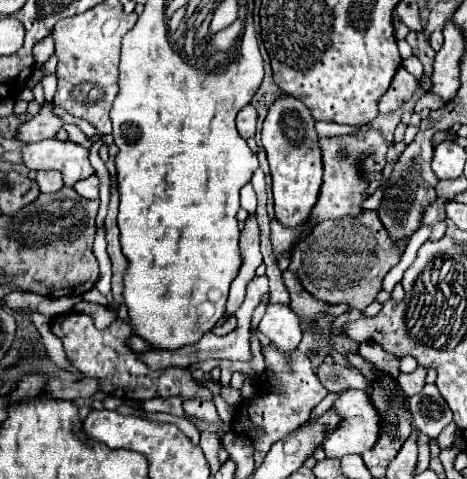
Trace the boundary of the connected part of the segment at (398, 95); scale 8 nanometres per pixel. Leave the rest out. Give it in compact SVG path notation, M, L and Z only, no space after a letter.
M399 67L399 71L395 73L395 77L391 81L391 87L379 99L379 113L397 111L413 97L415 91L417 91L417 79L409 71L405 71L403 67Z

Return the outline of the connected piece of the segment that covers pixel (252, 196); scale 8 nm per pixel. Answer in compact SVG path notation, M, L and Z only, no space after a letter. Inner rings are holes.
M247 183L240 190L240 205L249 214L255 213L257 208L257 198L253 185Z

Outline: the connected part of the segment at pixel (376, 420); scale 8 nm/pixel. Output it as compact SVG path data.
M349 389L335 401L333 407L337 407L339 413L345 413L345 425L325 437L325 455L341 459L351 453L361 455L363 451L373 449L377 437L381 435L381 417L371 399L363 391Z

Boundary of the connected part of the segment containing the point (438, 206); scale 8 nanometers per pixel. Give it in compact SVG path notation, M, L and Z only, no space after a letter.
M439 197L439 199L425 211L423 225L431 225L431 223L437 223L437 221L445 219L445 205L447 205L449 201L451 201L451 199L447 199L447 197Z

